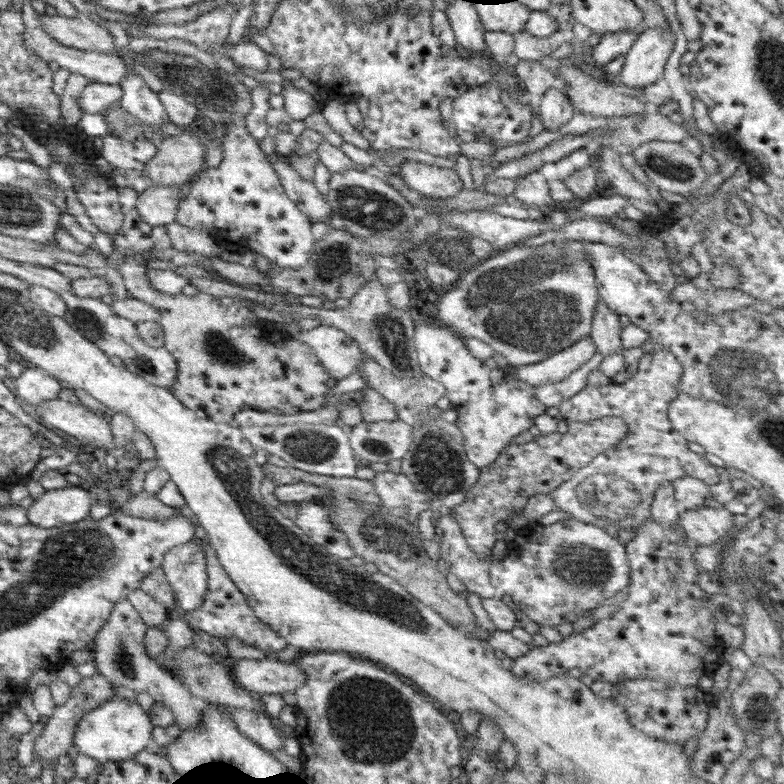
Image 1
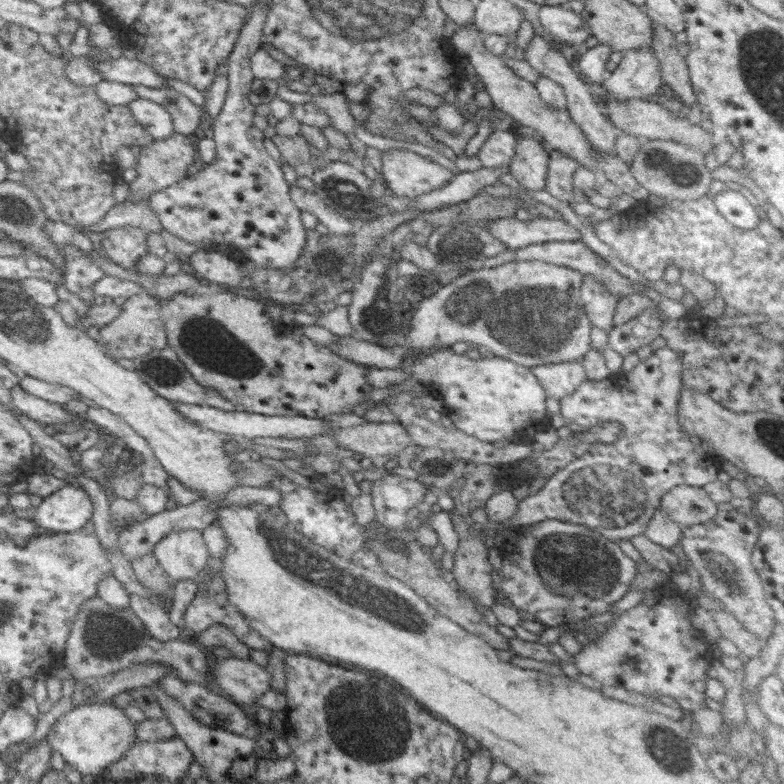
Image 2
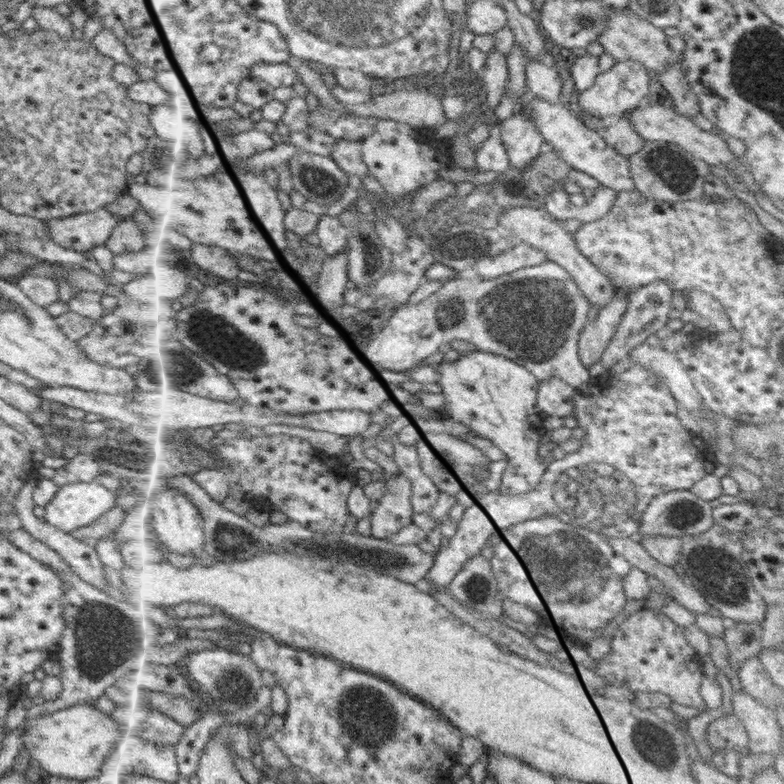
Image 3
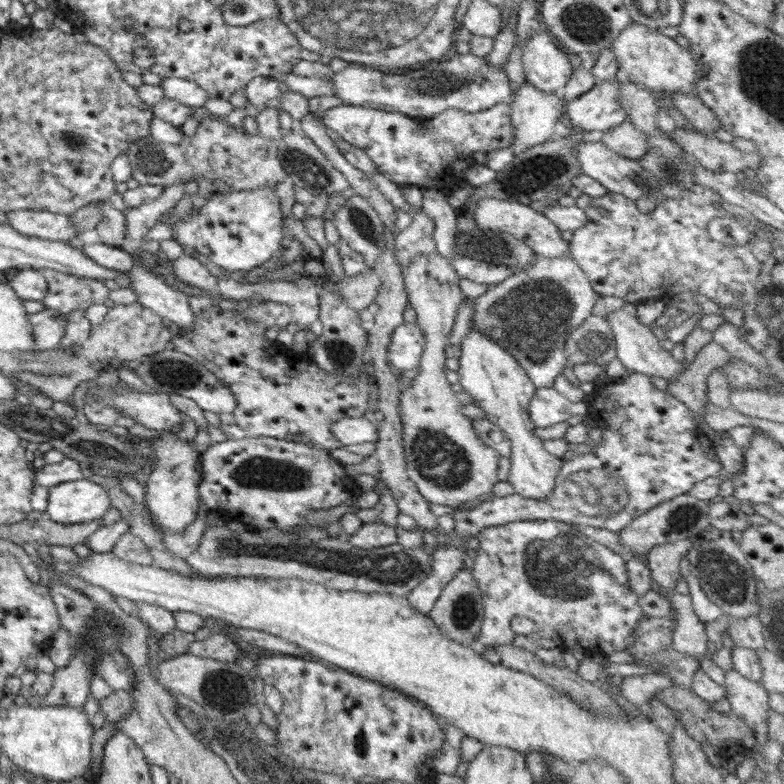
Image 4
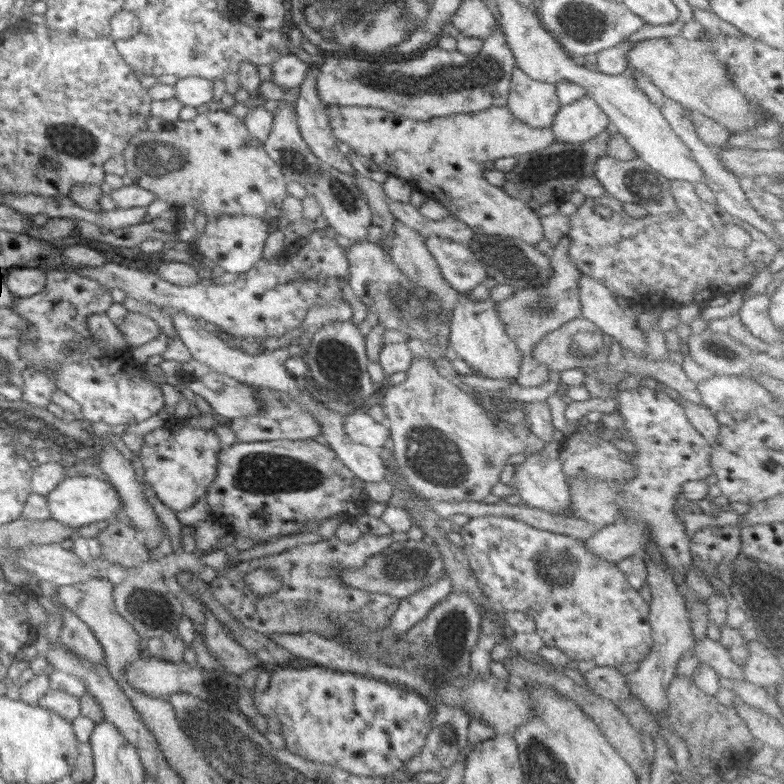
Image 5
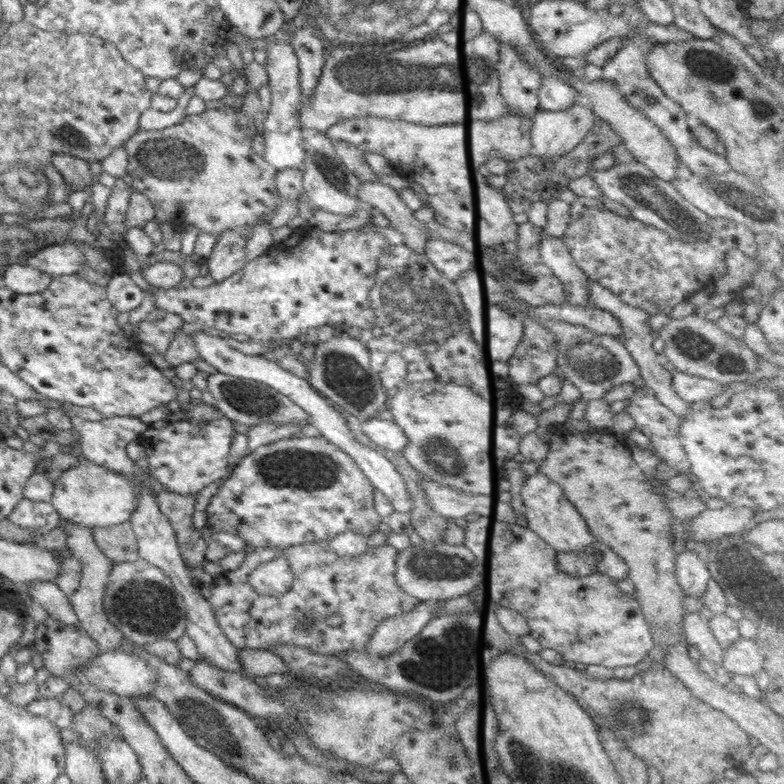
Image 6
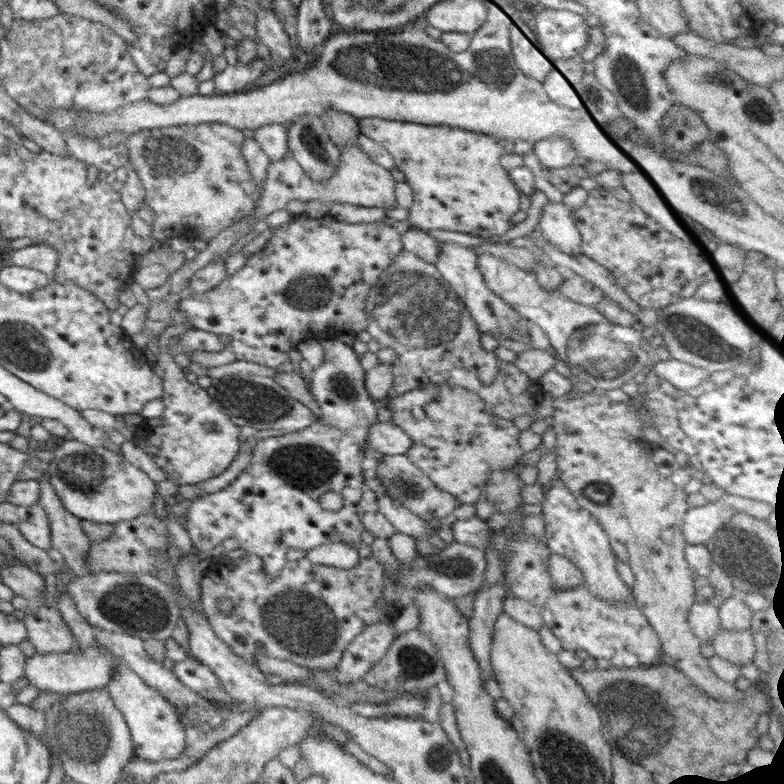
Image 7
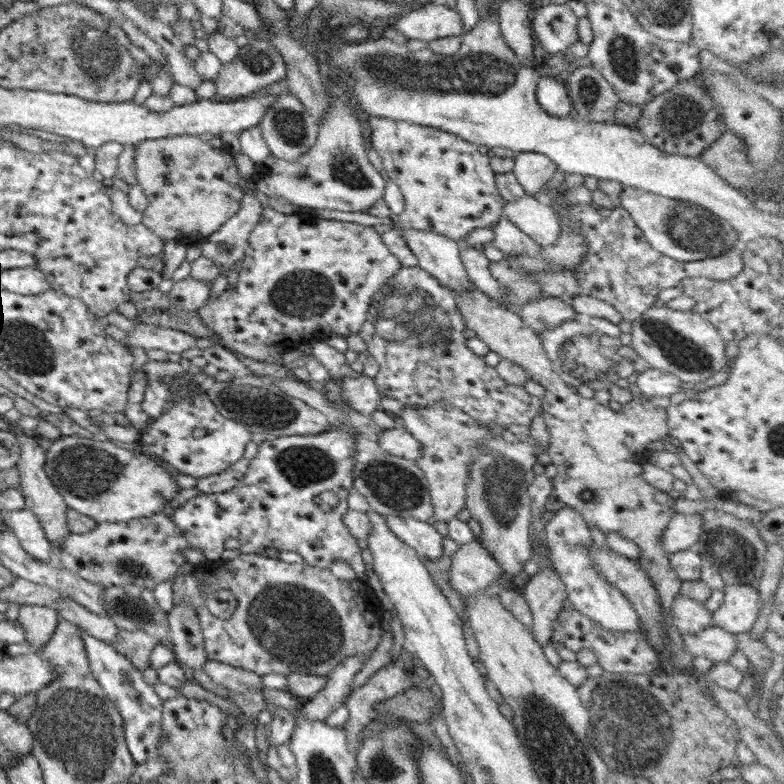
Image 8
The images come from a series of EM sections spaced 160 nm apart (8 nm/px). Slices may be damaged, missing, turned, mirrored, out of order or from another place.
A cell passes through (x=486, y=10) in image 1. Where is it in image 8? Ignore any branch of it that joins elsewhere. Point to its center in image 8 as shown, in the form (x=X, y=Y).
(x=435, y=21)

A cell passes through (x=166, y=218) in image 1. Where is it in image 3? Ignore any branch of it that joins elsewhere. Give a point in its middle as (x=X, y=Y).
(x=82, y=232)

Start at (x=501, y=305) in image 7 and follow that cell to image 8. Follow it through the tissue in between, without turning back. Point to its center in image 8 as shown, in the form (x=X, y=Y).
(x=442, y=257)

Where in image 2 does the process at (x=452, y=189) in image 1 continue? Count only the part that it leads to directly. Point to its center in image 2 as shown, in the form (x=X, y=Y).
(x=408, y=174)

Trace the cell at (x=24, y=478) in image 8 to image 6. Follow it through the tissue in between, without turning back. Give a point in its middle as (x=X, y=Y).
(x=87, y=602)

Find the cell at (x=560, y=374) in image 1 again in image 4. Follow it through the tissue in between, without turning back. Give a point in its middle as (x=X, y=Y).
(x=548, y=407)

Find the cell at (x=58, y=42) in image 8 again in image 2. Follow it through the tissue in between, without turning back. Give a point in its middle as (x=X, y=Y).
(x=8, y=68)

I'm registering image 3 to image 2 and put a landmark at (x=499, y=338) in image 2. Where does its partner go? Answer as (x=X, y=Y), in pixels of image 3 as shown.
(x=494, y=337)

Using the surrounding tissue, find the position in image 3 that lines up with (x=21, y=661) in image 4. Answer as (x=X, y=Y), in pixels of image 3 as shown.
(x=23, y=664)

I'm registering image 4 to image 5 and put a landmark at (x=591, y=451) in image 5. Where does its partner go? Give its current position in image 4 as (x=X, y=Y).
(x=591, y=451)

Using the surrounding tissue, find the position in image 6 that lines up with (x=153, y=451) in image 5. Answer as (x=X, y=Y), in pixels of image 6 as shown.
(x=157, y=451)

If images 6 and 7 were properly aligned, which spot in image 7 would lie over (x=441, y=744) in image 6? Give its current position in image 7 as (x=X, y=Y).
(x=432, y=742)

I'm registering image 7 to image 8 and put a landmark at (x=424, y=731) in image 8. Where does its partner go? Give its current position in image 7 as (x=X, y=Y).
(x=426, y=729)

